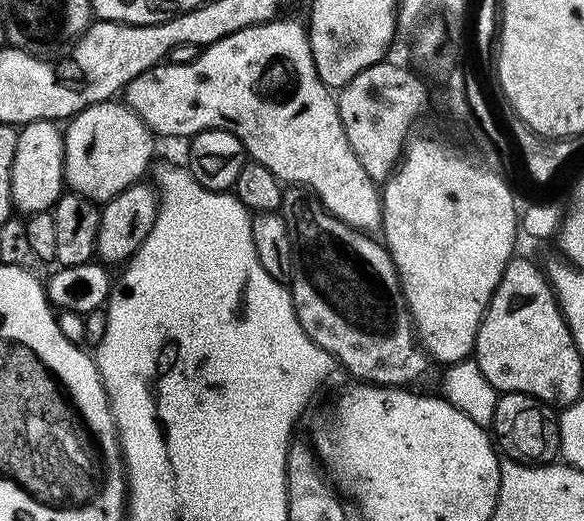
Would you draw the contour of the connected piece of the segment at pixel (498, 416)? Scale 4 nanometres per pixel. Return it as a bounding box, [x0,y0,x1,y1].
[489,393,560,463]

